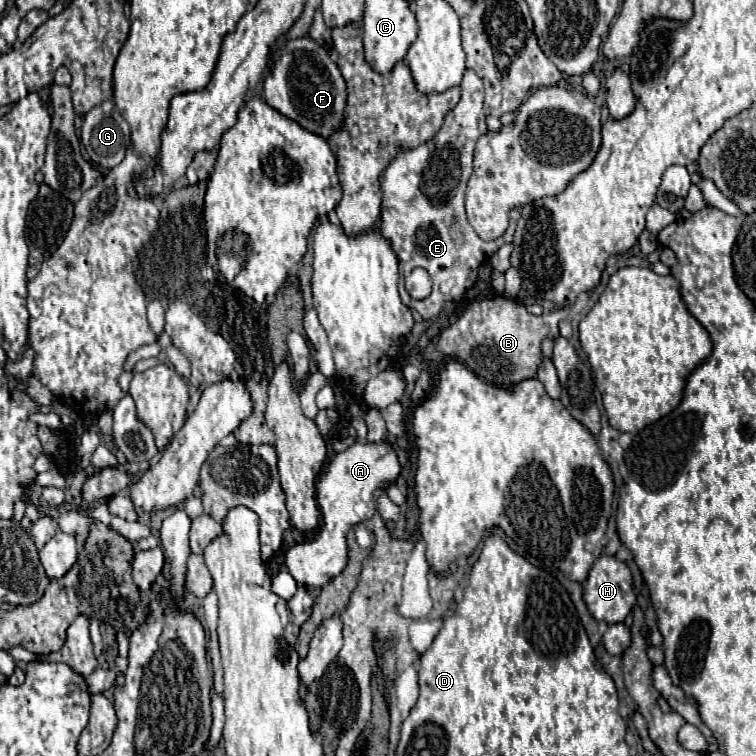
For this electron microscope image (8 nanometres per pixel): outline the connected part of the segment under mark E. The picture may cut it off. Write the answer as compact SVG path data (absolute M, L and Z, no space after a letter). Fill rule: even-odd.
M466 70L462 78L462 98L454 110L444 118L438 134L418 144L416 148L400 148L398 154L380 174L382 190L382 224L380 232L394 248L400 274L408 276L416 266L424 268L432 278L432 294L424 300L412 300L404 286L400 286L400 298L408 308L420 312L422 318L436 316L444 302L460 302L468 288L474 286L478 278L478 266L492 256L502 244L512 242L520 210L510 210L510 226L506 234L498 240L482 240L466 220L464 214L464 192L466 182L472 174L472 154L480 136L488 132L486 116L482 110L484 88L476 72Z

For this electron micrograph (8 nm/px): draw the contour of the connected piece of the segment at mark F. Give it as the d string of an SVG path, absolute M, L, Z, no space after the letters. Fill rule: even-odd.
M302 36L298 40L286 40L280 48L274 50L270 74L272 78L264 82L264 100L272 108L324 138L328 138L332 130L340 128L346 104L344 78L338 66L332 64L330 54L324 46L308 36Z

